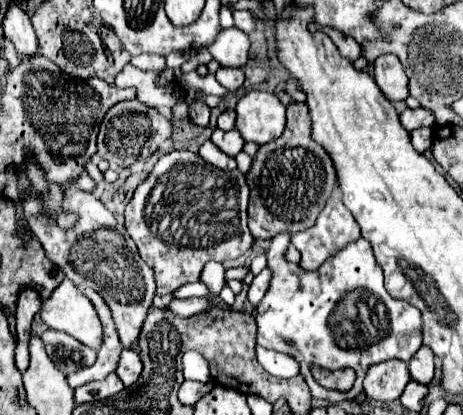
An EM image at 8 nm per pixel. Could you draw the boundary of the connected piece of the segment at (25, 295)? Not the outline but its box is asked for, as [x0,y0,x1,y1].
[16,287,42,373]

